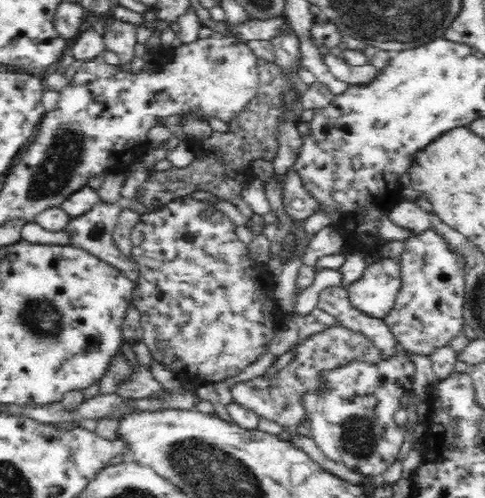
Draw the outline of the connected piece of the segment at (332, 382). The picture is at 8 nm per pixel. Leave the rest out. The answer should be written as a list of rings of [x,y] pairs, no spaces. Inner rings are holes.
[[[392,354],[380,362],[352,358],[334,368],[318,370],[316,389],[300,397],[305,425],[320,450],[360,474],[379,477],[394,461],[400,447],[407,445],[403,430],[394,421],[399,399],[413,386],[414,365],[404,354]]]

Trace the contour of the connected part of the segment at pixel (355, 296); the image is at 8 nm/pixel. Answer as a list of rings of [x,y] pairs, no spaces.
[[[382,258],[370,265],[360,279],[347,286],[347,290],[356,309],[384,320],[396,305],[403,286],[402,258]]]

